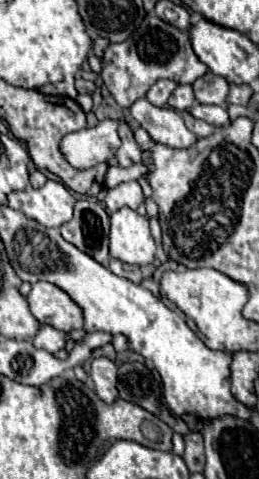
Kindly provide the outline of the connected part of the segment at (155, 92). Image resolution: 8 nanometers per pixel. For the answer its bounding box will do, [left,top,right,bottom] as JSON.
[147,79,177,107]

